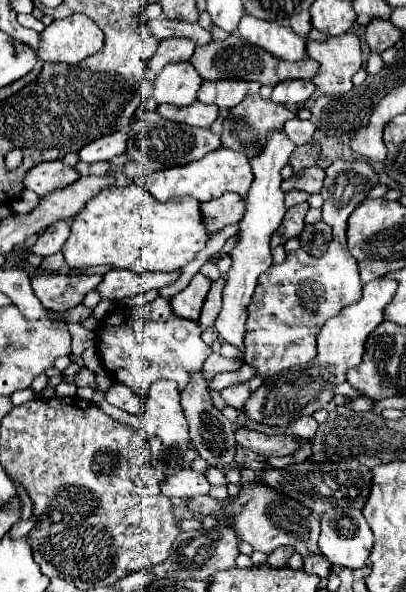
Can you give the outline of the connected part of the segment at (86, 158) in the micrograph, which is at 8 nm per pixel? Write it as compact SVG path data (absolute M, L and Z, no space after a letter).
M113 132L99 140L93 140L91 144L85 144L79 150L79 158L83 162L99 162L99 160L111 160L127 150L127 134L125 132Z

